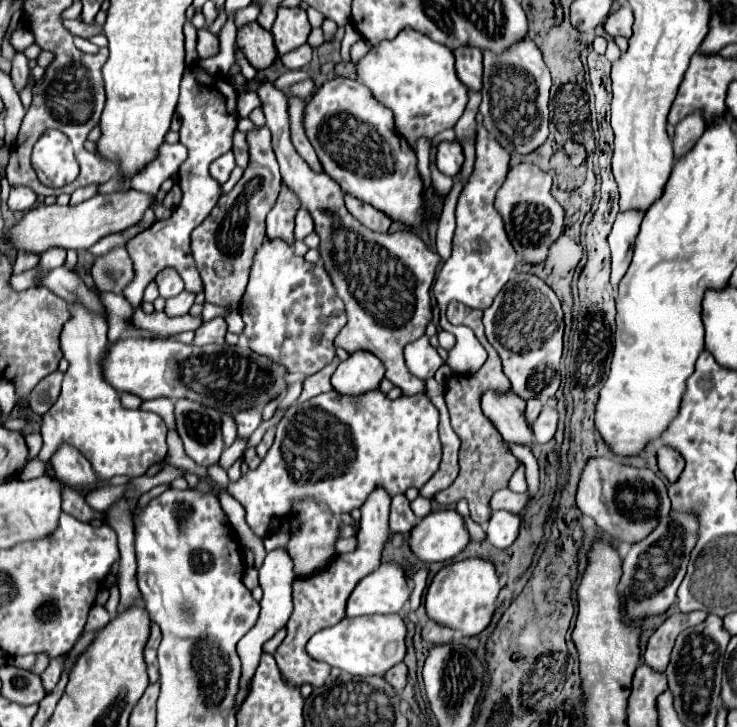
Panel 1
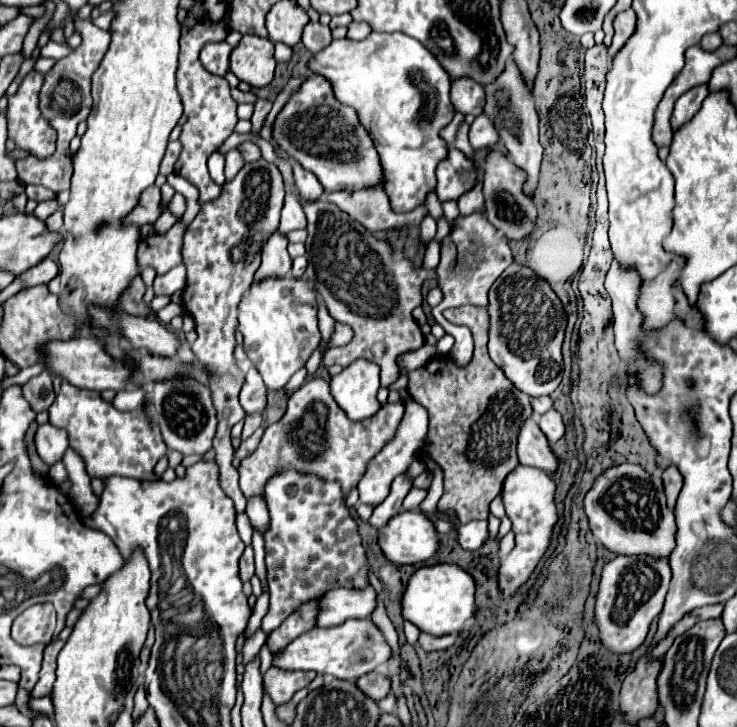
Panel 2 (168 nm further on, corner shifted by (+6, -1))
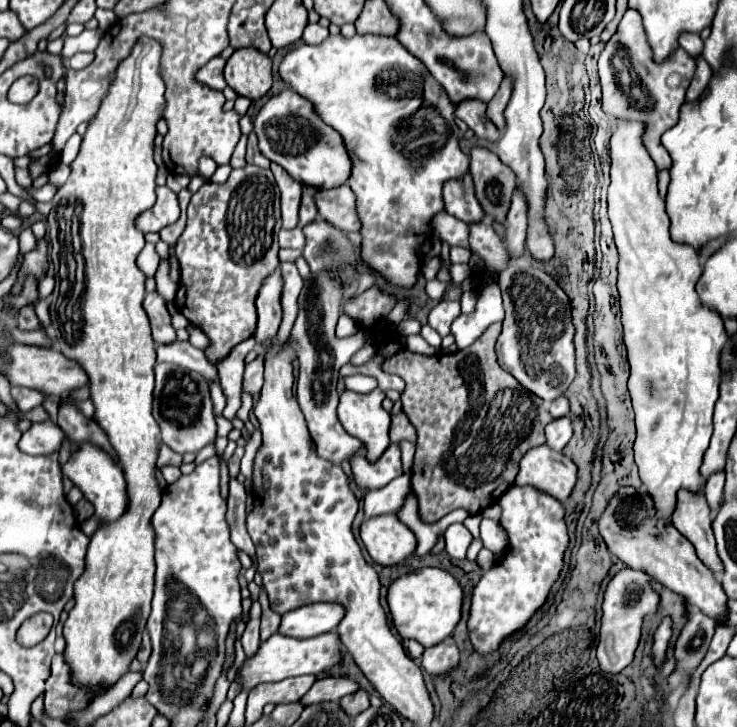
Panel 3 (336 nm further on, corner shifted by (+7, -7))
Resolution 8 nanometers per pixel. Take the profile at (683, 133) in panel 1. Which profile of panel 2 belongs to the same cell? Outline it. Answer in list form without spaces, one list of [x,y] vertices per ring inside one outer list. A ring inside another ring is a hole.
[[[699,85],[699,87],[693,87],[691,91],[683,93],[675,103],[675,111],[673,111],[673,117],[671,117],[671,129],[673,131],[681,129],[687,121],[691,121],[693,115],[701,109],[701,103],[707,95],[709,95],[707,85]]]

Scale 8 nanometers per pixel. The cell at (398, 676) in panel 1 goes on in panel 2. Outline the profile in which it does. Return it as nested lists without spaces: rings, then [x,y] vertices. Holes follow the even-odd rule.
[[[379,671],[367,673],[357,679],[357,687],[367,693],[371,699],[383,699],[391,691],[391,679]]]

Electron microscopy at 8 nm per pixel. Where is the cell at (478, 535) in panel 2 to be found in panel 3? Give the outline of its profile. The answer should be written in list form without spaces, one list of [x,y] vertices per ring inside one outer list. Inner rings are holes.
[[[454,523],[444,531],[444,539],[446,539],[446,553],[454,559],[464,559],[466,551],[472,543],[472,535],[470,531],[462,525],[462,523]]]

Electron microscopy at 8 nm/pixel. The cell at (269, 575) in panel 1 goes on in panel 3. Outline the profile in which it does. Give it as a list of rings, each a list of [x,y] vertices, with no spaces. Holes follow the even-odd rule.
[[[255,429],[249,442],[245,446],[245,453],[242,457],[242,467],[240,467],[240,471],[246,475],[246,483],[244,483],[244,487],[246,487],[246,491],[248,491],[248,495],[252,493],[252,489],[250,489],[250,475],[252,475],[252,461],[254,461],[254,457],[256,455],[256,451],[259,449],[262,444],[262,435],[259,429]]]

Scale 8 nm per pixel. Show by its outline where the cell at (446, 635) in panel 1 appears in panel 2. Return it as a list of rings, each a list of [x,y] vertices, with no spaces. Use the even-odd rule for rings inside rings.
[[[421,633],[419,635],[419,645],[425,649],[425,651],[439,651],[439,649],[447,649],[455,643],[457,635],[451,633],[451,635],[443,635],[443,637],[435,637],[435,635],[429,635],[429,633]]]

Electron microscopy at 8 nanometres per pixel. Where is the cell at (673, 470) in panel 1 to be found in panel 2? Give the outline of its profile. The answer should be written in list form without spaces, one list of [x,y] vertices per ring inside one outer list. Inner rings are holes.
[[[667,465],[663,469],[663,485],[665,485],[665,497],[667,497],[667,505],[673,509],[675,507],[675,499],[683,487],[683,477],[679,473],[679,469],[675,465]]]

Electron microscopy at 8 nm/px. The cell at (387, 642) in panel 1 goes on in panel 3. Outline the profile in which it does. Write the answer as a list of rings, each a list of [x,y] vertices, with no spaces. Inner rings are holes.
[[[274,633],[266,641],[260,641],[260,647],[252,657],[244,659],[234,681],[240,683],[240,687],[244,691],[250,691],[260,683],[282,681],[282,679],[298,677],[298,675],[316,675],[326,669],[334,669],[334,675],[338,675],[342,651],[344,651],[344,647],[336,633],[322,633],[322,635],[310,637],[310,639],[294,639],[288,635]]]

